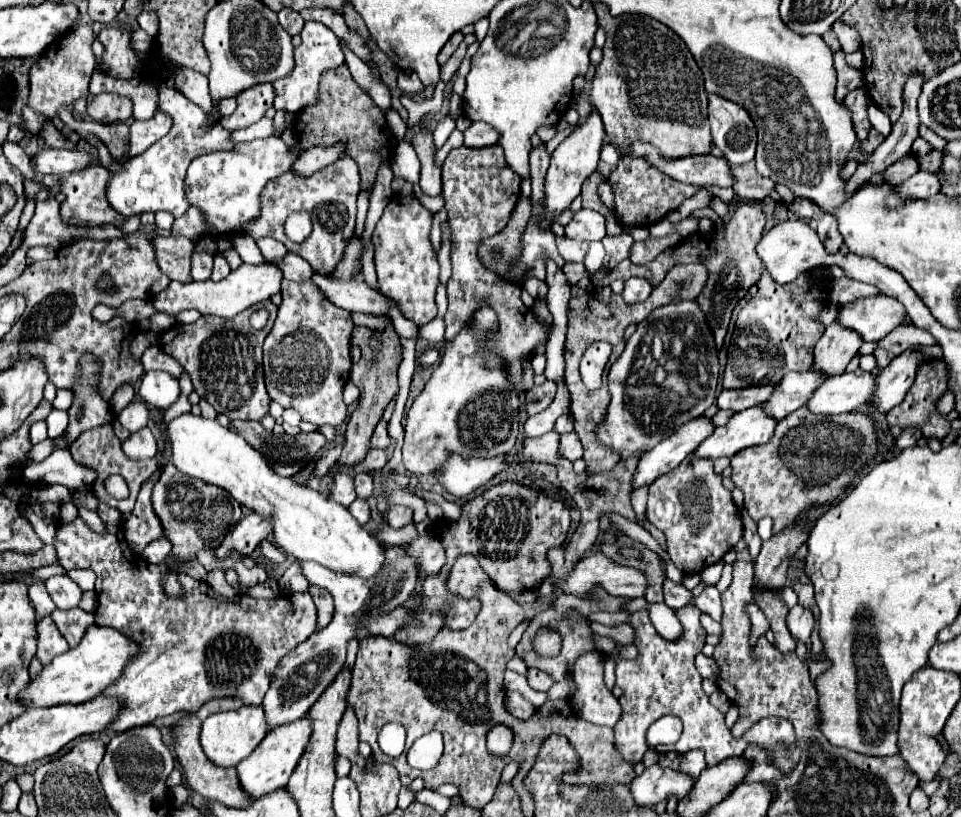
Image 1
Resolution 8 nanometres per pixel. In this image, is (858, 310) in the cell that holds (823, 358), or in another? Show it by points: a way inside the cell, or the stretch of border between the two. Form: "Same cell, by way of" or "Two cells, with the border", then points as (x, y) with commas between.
Two cells, with the border (836, 322), (839, 323), (839, 327), (847, 328), (847, 331), (854, 331), (856, 332), (856, 334), (859, 334), (859, 339), (862, 339), (863, 342)

